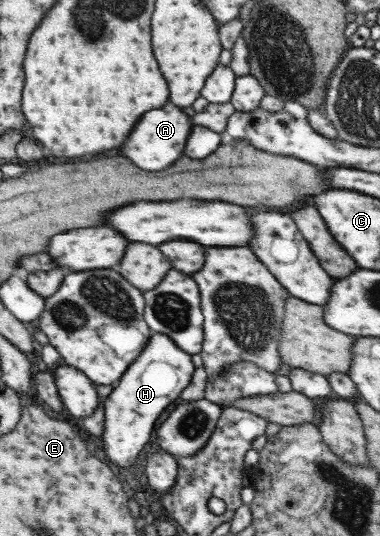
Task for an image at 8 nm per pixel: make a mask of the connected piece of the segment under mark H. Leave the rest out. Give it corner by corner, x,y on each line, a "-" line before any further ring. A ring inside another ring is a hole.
153,332
142,355
133,362
106,398
105,433
98,442
104,460
125,469
133,467
145,445
151,441
163,411
171,407
171,403
191,385
195,369
197,367
191,354
181,349
172,337

